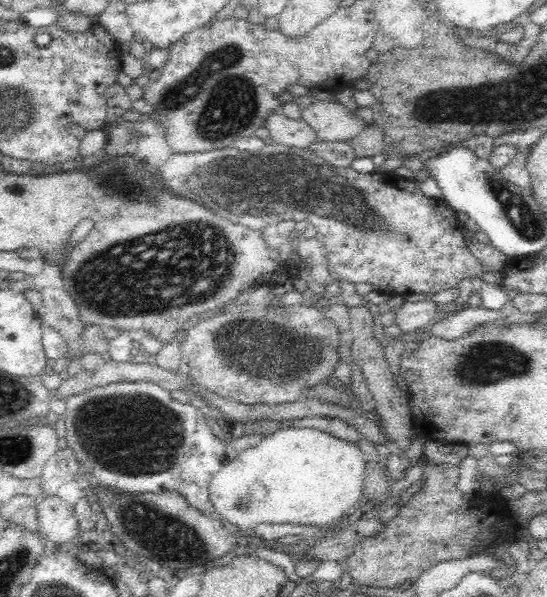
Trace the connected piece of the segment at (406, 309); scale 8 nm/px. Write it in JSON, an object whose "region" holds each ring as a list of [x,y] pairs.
{"region":[[[433,301],[406,302],[397,314],[396,324],[401,333],[420,332],[427,329],[434,322],[434,315],[439,305]]]}

